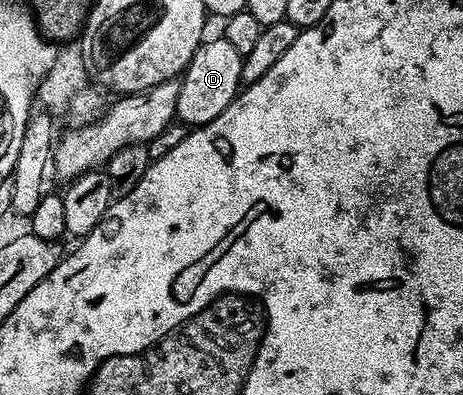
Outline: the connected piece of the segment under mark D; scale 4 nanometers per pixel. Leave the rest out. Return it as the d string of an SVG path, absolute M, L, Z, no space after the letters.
M215 35L212 41L204 40L181 74L176 118L188 127L213 123L213 119L217 119L217 115L221 115L221 111L225 111L225 107L239 96L242 66L243 57L222 35Z

